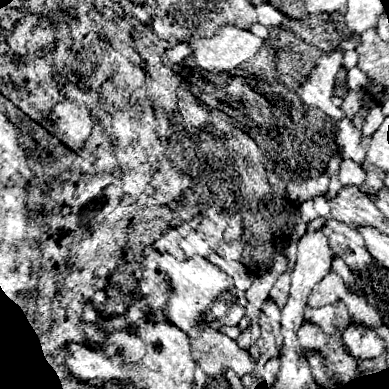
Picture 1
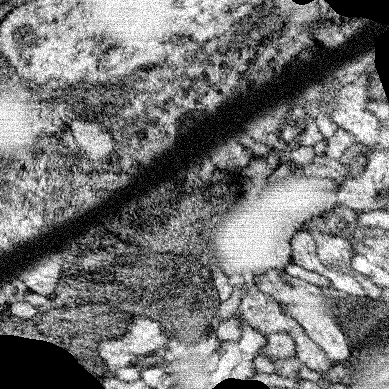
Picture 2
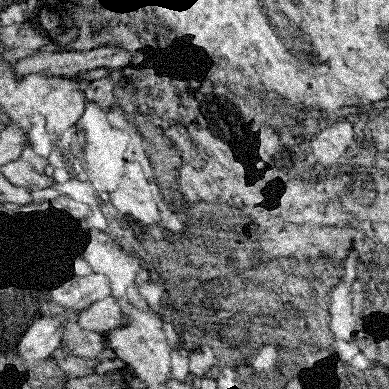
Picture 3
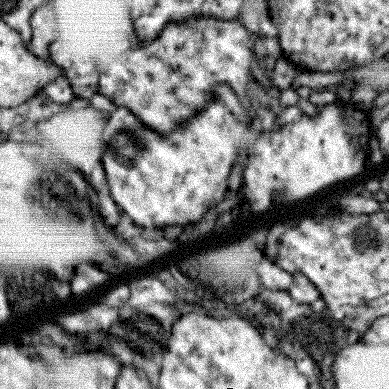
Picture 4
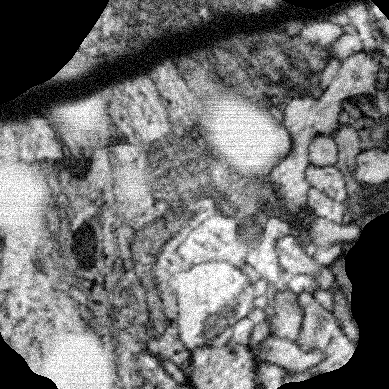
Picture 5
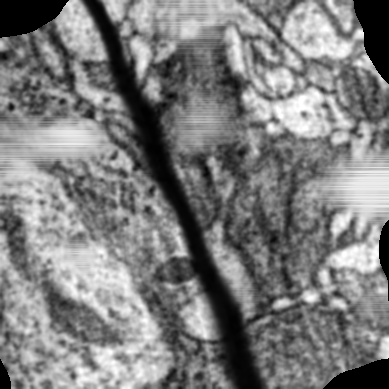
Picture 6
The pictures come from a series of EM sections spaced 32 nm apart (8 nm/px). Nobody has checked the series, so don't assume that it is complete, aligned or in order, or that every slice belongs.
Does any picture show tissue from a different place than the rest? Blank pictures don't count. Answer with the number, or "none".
4

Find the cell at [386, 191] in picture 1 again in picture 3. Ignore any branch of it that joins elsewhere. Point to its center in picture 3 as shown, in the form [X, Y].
[86, 345]

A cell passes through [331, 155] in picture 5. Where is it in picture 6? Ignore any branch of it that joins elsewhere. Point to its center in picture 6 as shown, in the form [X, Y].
[282, 80]

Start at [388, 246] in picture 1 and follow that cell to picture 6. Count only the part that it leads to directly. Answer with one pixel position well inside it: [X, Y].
[311, 30]

